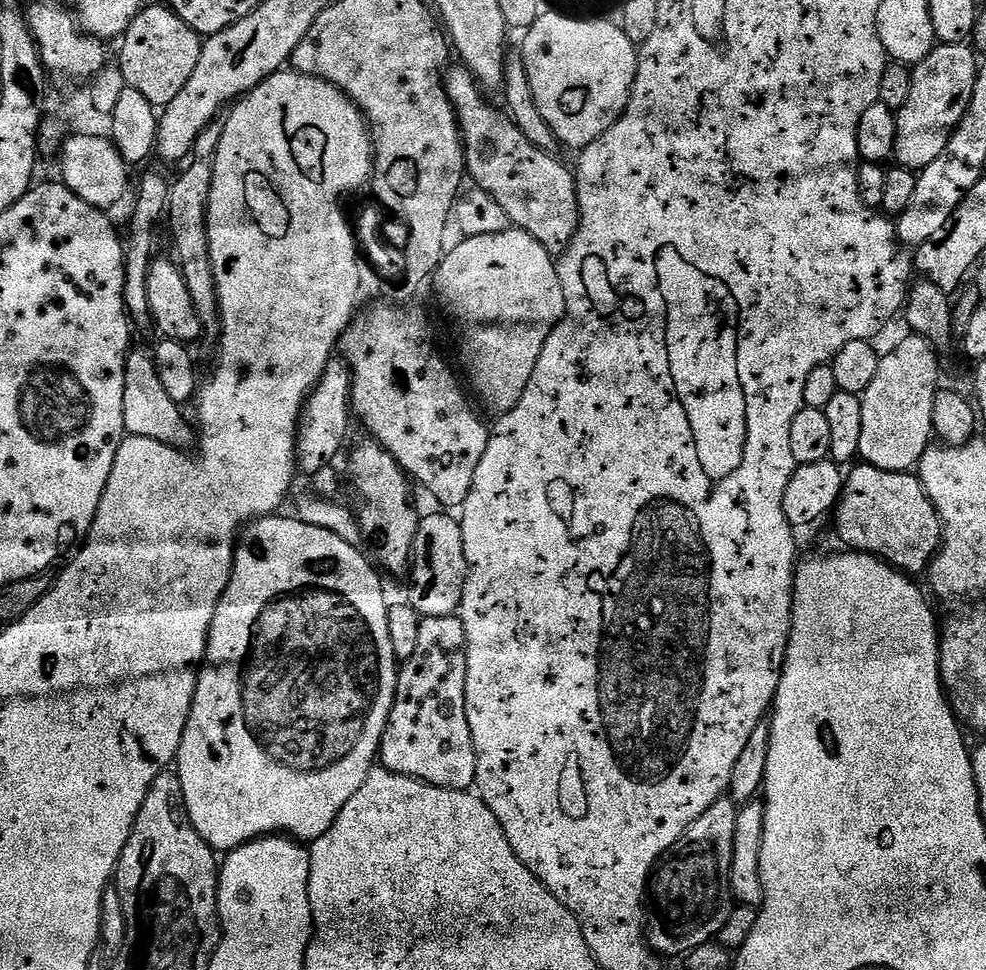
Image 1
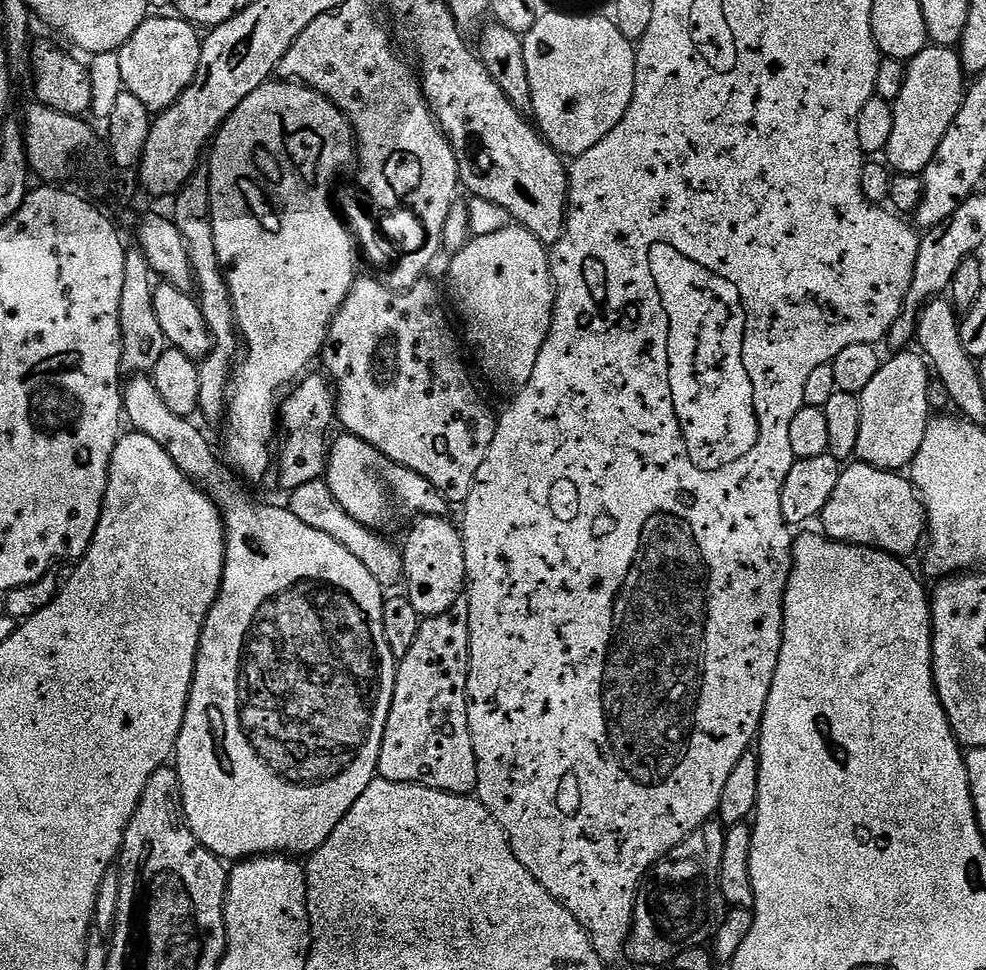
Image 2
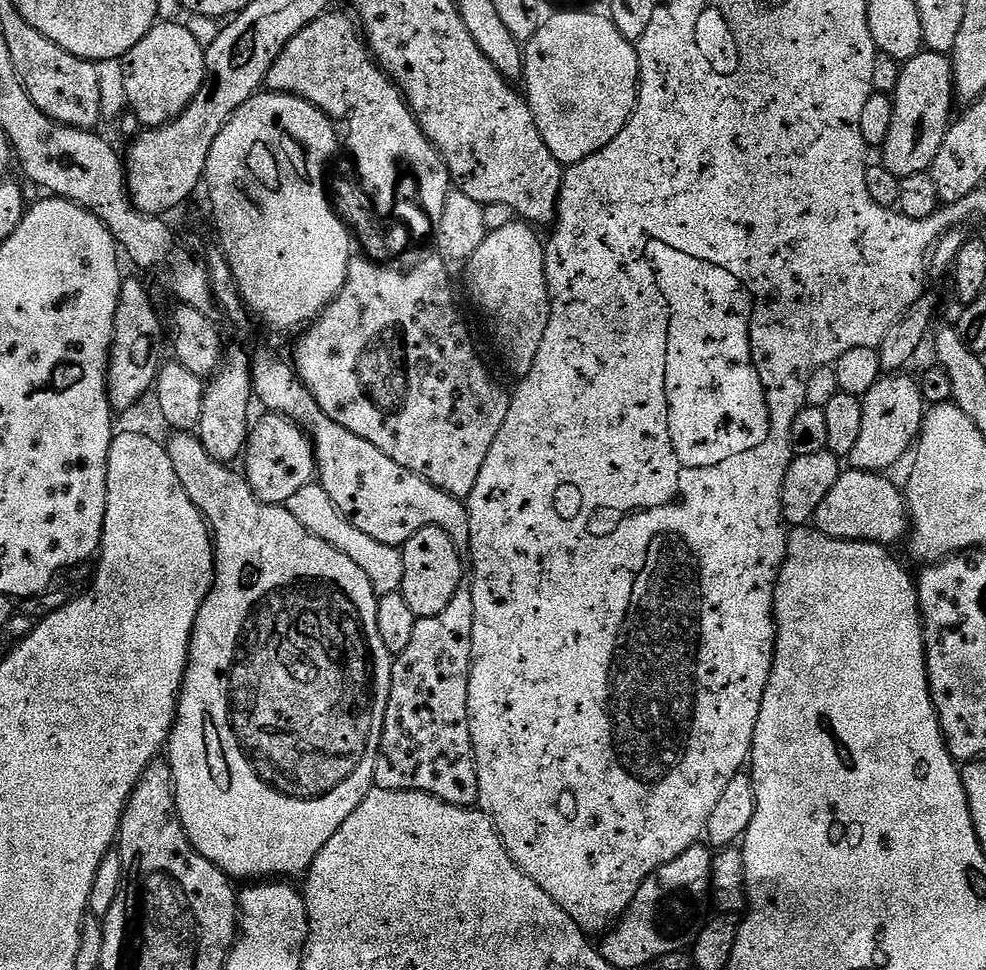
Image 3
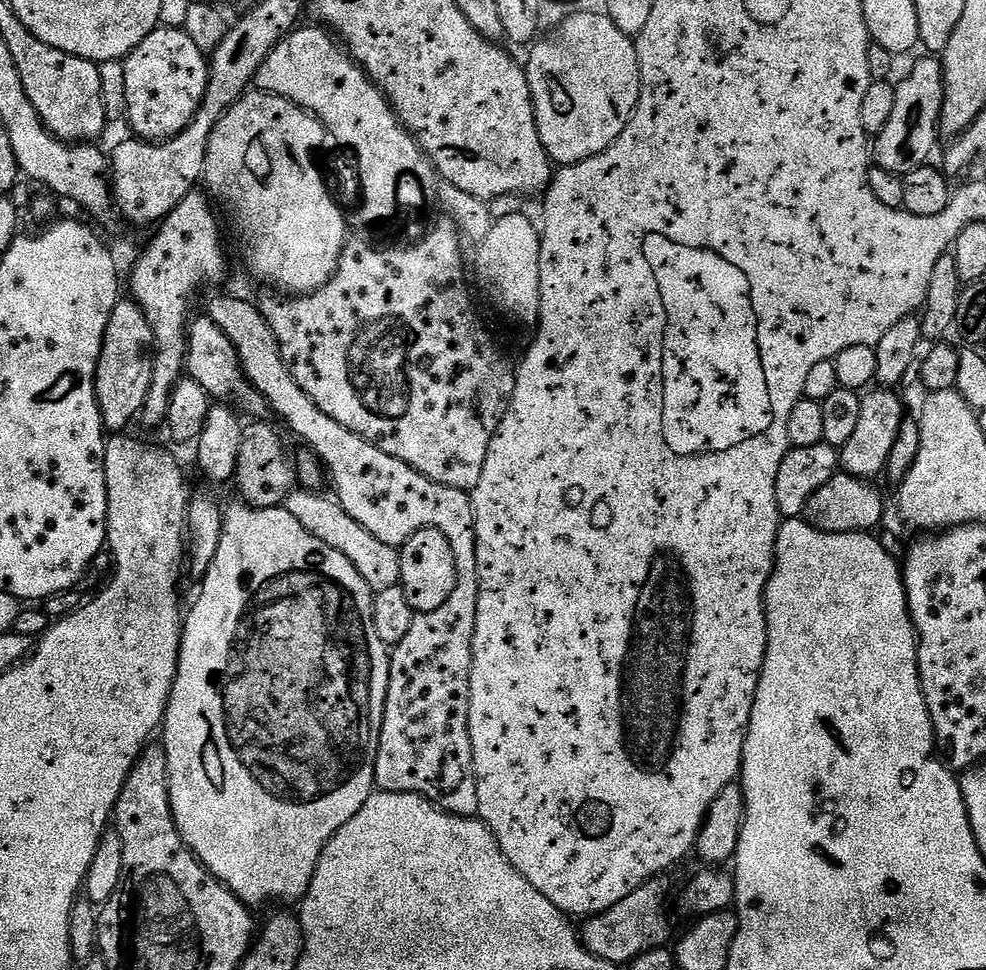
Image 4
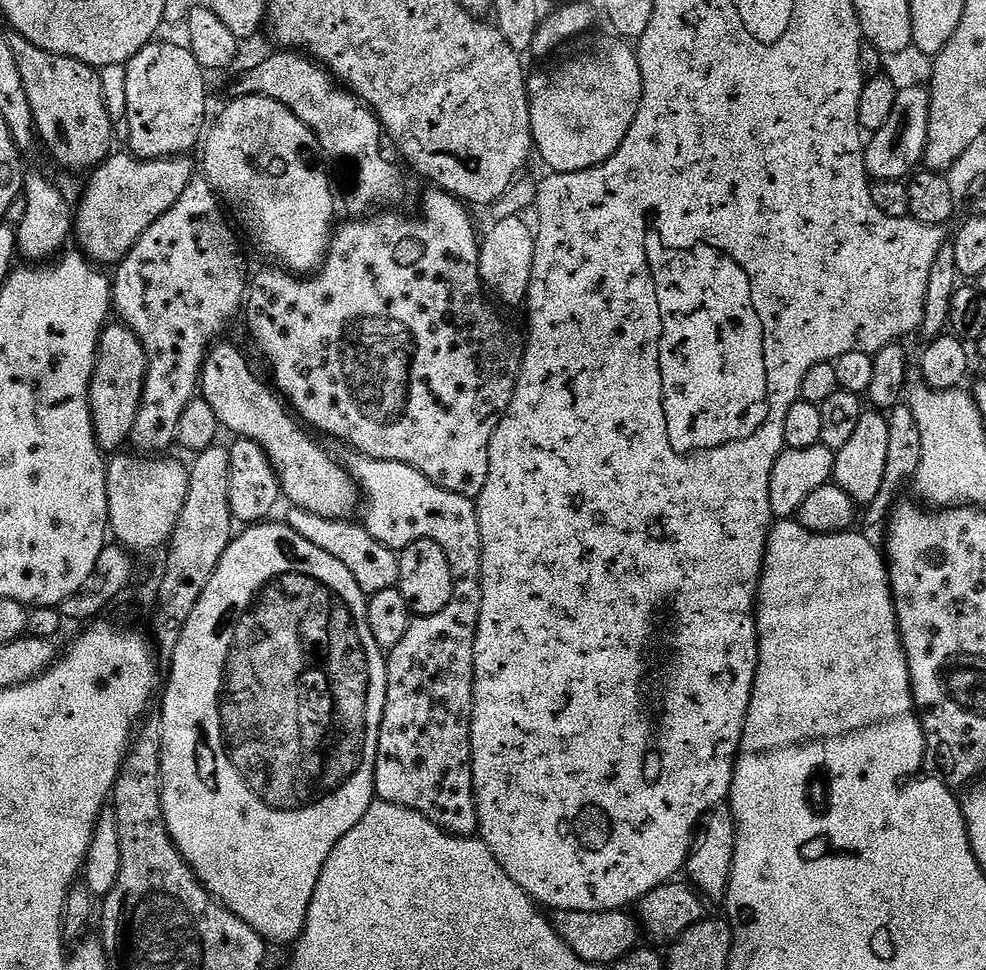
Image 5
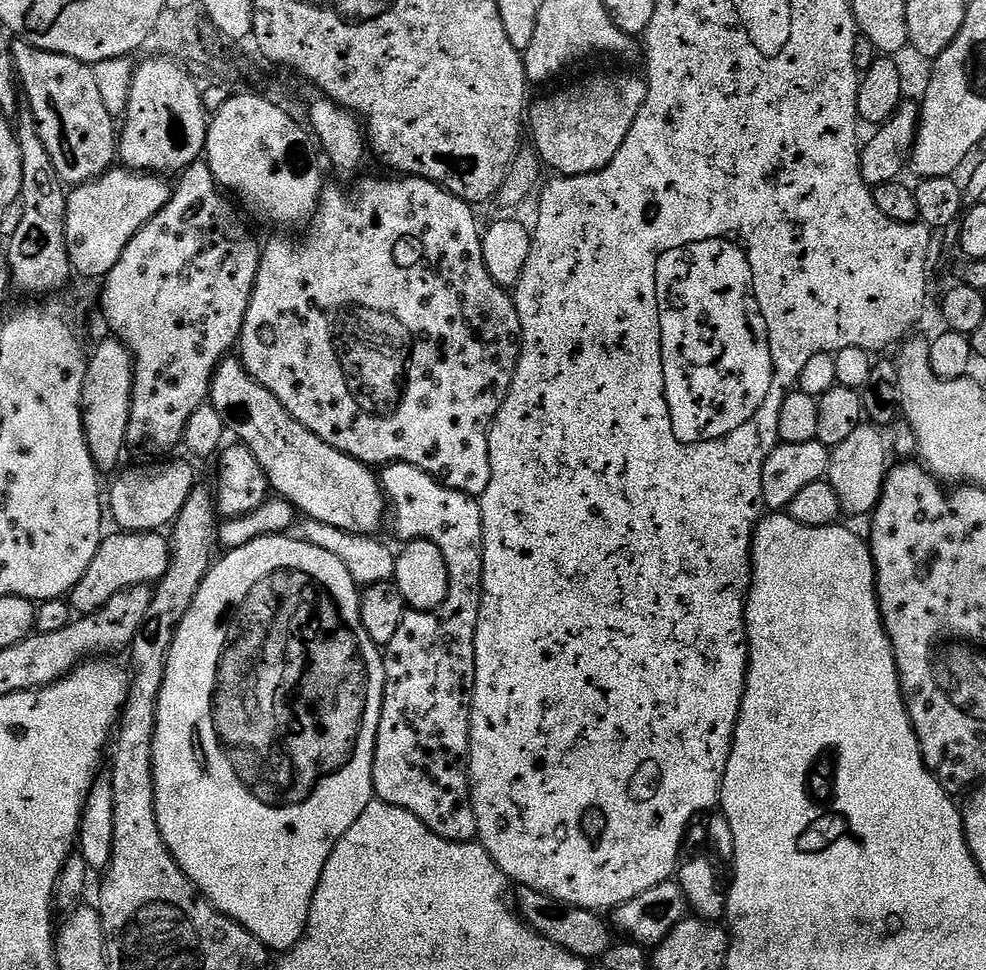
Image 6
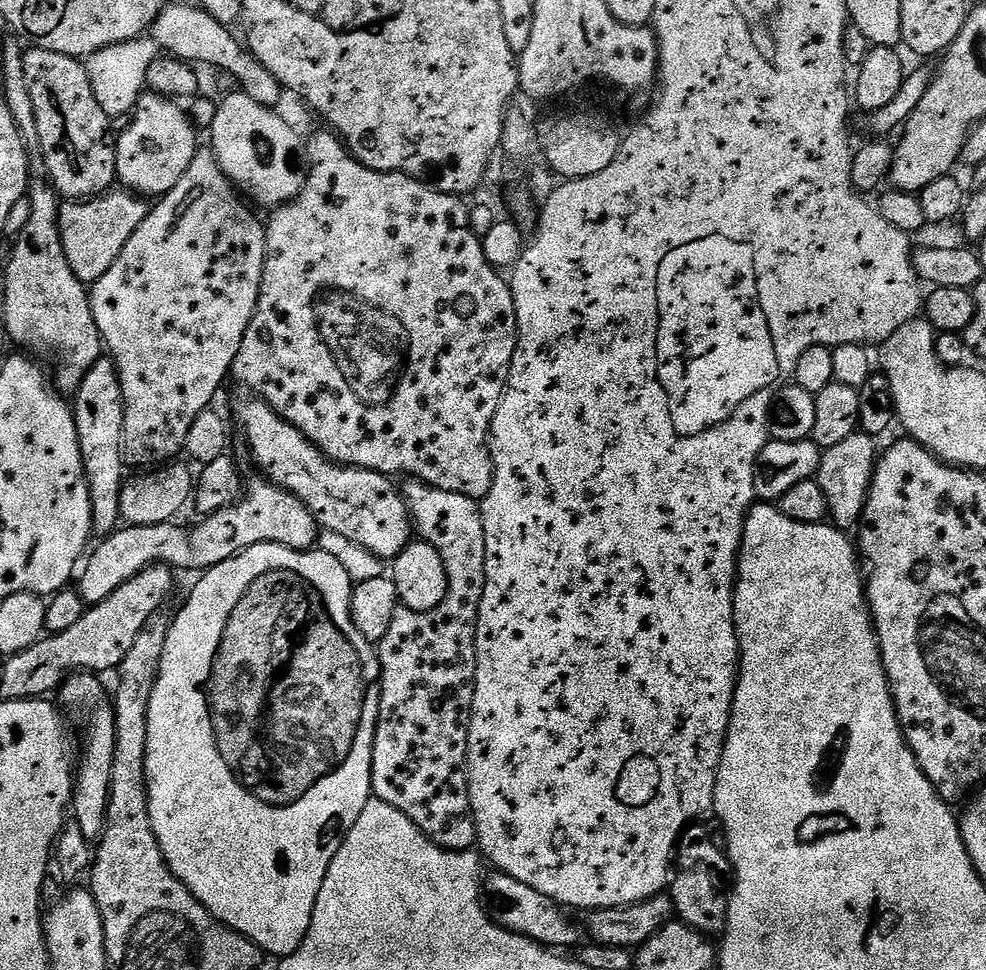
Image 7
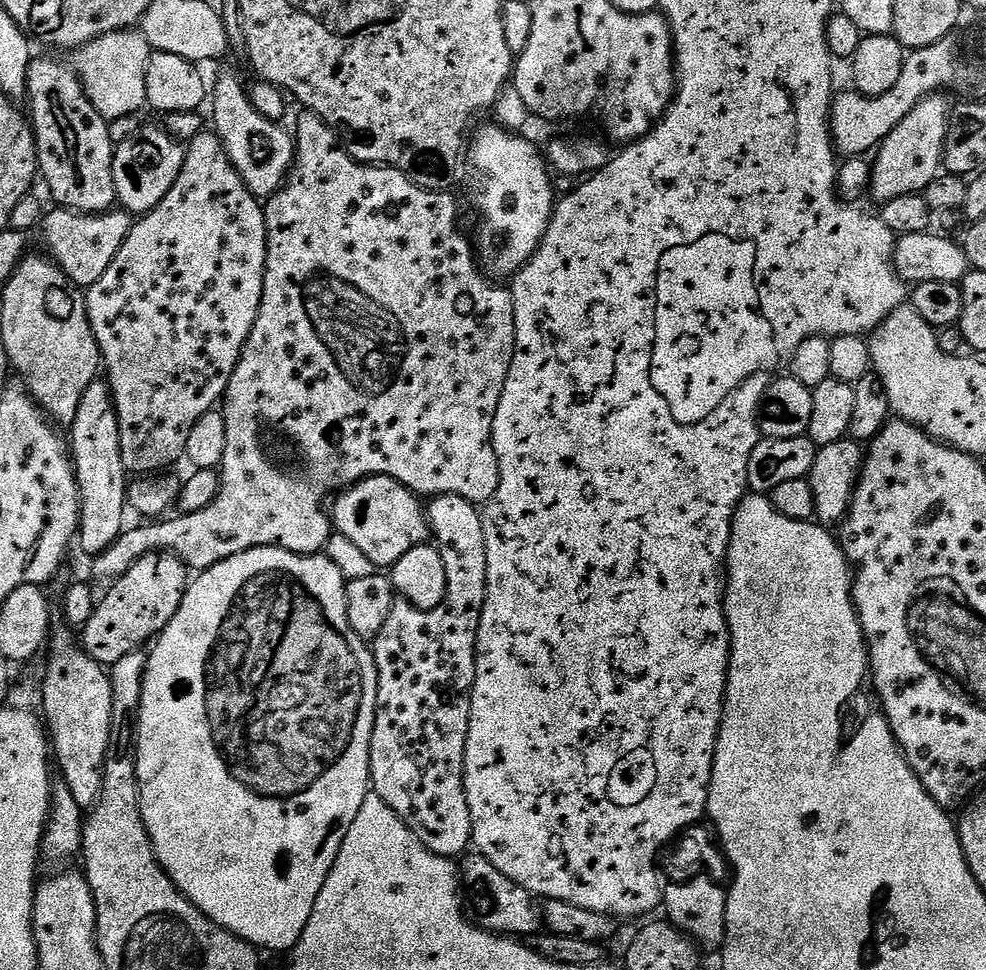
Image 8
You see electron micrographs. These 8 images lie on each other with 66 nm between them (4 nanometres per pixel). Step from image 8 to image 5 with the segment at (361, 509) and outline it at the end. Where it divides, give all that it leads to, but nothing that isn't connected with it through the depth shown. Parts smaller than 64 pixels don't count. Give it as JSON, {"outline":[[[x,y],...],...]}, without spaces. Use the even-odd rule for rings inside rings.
{"outline":[[[213,343],[207,349],[204,357],[204,365],[200,371],[199,395],[208,403],[210,410],[214,410],[216,420],[221,429],[229,428],[236,438],[256,440],[264,446],[264,451],[272,459],[274,470],[280,479],[280,487],[283,495],[292,499],[291,503],[296,506],[306,505],[312,512],[321,512],[324,516],[333,518],[348,518],[352,511],[359,509],[362,497],[357,489],[352,473],[343,463],[340,464],[320,444],[315,444],[308,437],[309,429],[290,411],[289,405],[271,387],[267,388],[258,377],[252,373],[248,360],[232,344]]]}

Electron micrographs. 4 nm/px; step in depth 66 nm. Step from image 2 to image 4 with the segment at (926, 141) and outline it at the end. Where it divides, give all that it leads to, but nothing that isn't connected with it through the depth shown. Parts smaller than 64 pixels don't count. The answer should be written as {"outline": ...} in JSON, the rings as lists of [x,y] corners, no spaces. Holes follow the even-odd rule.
{"outline":[[[928,58],[932,60],[920,60],[916,65],[913,66],[912,69],[908,72],[908,77],[905,78],[901,84],[897,83],[895,85],[896,97],[894,98],[894,114],[890,114],[890,122],[886,122],[886,126],[881,132],[875,133],[874,143],[871,145],[870,152],[874,157],[875,167],[881,168],[882,170],[886,170],[887,172],[892,173],[893,176],[903,177],[906,174],[910,174],[914,170],[918,170],[919,168],[925,167],[929,163],[928,160],[932,156],[932,151],[936,148],[936,136],[939,137],[941,135],[940,130],[940,115],[942,114],[942,106],[944,105],[944,70],[941,64],[941,61],[936,58]]]}

